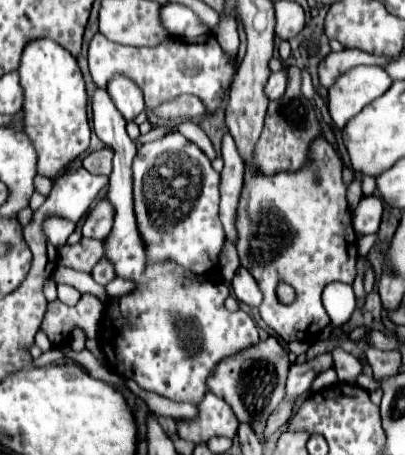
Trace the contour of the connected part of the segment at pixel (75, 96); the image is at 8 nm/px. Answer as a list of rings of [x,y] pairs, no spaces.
[[[51,39],[31,41],[19,65],[21,89],[25,91],[23,131],[29,135],[37,151],[37,173],[55,179],[65,165],[89,147],[89,119],[87,119],[87,89],[85,79],[77,67],[75,57],[57,47]]]

